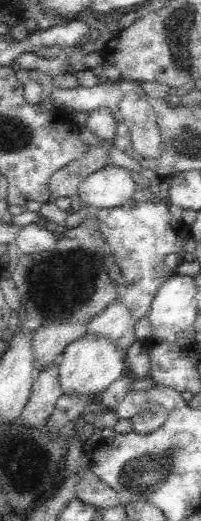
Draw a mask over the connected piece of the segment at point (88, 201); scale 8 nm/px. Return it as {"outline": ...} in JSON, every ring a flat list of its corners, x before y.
{"outline":[[108,164,90,174,78,188,84,206,111,209,123,206,136,193,136,180,124,167]]}

